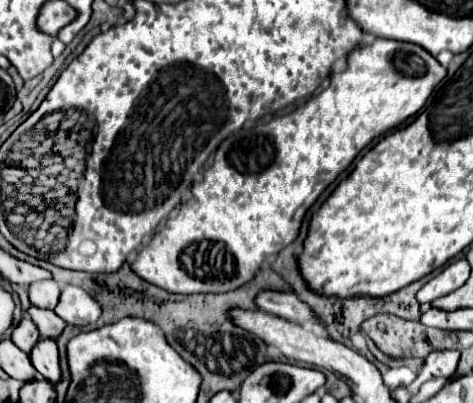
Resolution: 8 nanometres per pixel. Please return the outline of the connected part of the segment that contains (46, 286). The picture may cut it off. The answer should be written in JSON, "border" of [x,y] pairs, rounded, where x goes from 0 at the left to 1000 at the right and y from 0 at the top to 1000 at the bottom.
{"border":[[[85,695],[59,710],[59,739],[80,764],[114,769],[114,759],[123,754],[123,734],[127,734],[127,710],[114,695]]]}

